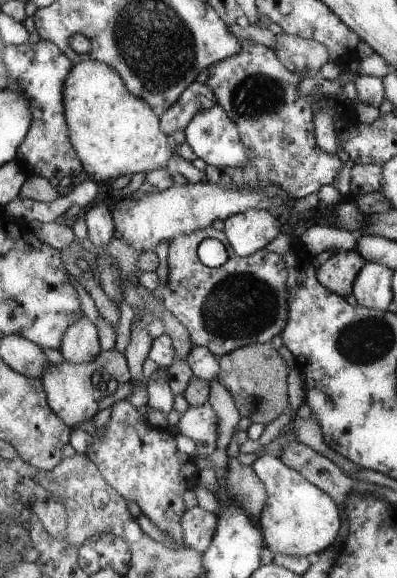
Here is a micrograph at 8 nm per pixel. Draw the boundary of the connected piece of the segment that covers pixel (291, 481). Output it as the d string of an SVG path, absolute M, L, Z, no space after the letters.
M267 453L259 454L258 459L250 465L257 477L261 480L266 491L264 506L262 507L258 523L265 534L265 547L269 548L274 554L283 553L283 555L293 555L293 557L313 557L325 551L335 541L339 529L341 529L341 517L339 516L339 507L325 493L309 483L301 473L287 467L278 457L273 457Z

